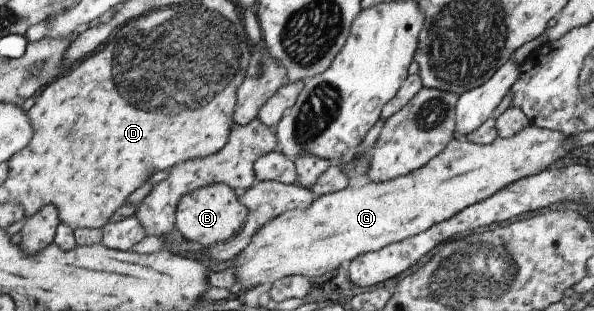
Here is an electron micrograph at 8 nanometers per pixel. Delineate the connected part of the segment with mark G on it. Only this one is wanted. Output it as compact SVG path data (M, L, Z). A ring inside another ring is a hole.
M534 124L526 126L512 138L497 137L488 145L453 138L441 154L432 158L426 166L406 176L387 182L371 181L362 188L348 186L344 190L318 197L312 206L306 209L296 208L266 222L256 234L252 234L250 241L238 252L232 265L236 282L241 284L243 290L248 290L268 282L274 284L276 280L291 275L298 274L312 279L312 276L328 274L344 264L350 264L362 254L381 250L392 243L418 235L418 232L424 232L430 226L452 218L468 206L490 198L492 194L496 194L512 182L547 170L558 158L564 158L571 151L564 144L566 140L570 138L562 132L540 128Z

